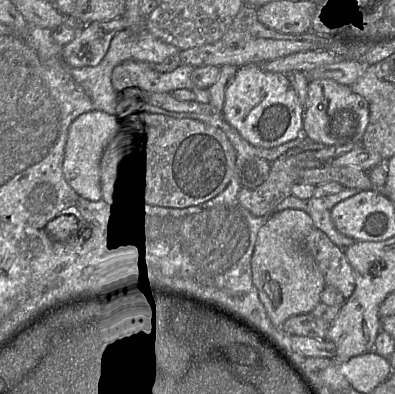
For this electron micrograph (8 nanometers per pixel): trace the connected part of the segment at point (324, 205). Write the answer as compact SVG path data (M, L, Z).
M346 188L336 194L327 195L321 198L311 197L300 199L291 194L277 205L275 212L285 209L301 209L306 212L314 223L314 226L321 230L337 247L344 250L354 240L340 233L334 226L330 212L334 205L340 201L355 195L359 190Z

